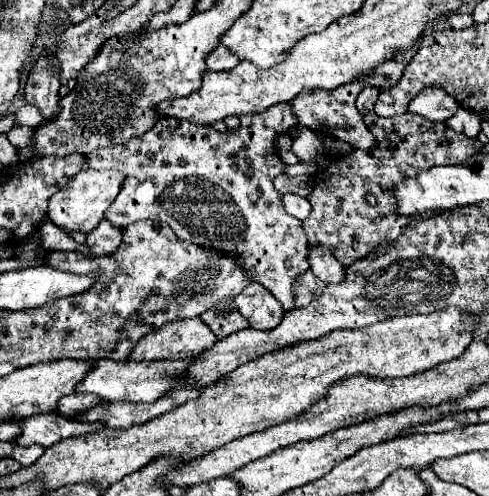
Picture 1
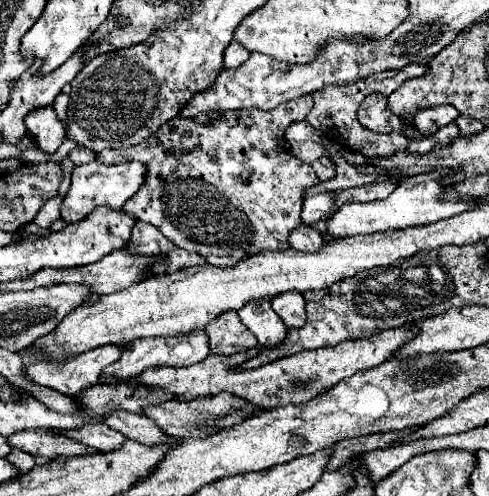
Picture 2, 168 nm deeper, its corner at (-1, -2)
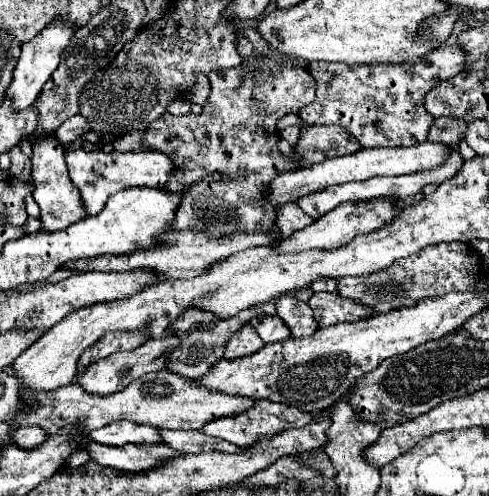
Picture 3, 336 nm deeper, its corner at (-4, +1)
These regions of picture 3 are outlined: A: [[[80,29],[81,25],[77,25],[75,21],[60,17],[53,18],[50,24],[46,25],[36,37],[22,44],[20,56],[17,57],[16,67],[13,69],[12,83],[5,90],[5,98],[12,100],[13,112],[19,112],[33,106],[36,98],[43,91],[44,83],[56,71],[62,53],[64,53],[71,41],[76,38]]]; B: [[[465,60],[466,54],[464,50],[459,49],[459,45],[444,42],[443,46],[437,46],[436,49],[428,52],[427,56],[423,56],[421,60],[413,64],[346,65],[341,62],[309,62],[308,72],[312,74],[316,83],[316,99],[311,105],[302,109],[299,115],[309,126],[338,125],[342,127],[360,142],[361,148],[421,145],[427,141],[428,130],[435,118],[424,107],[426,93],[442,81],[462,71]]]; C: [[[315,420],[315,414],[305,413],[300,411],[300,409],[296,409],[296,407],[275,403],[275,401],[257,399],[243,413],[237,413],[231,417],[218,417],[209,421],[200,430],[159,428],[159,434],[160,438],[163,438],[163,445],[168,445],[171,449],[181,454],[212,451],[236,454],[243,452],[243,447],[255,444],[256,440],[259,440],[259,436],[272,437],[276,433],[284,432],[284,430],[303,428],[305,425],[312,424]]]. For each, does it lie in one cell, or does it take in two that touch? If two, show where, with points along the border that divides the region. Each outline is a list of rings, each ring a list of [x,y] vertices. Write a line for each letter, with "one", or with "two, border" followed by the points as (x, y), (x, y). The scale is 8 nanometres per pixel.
A: one
B: one
C: two, border (199, 431), (208, 435), (218, 436), (238, 444), (242, 448)

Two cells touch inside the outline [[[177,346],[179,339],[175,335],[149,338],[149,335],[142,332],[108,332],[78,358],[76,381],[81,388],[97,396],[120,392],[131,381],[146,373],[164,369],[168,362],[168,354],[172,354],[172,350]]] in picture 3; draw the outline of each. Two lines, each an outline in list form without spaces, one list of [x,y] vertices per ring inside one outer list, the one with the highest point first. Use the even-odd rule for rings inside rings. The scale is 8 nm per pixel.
[[[108,332],[92,347],[86,349],[77,361],[76,379],[81,377],[90,364],[102,361],[106,357],[120,351],[133,351],[149,339],[149,335],[142,332]]]
[[[175,335],[149,338],[133,351],[120,351],[102,359],[102,361],[90,364],[76,381],[78,385],[81,385],[81,388],[97,396],[108,396],[120,392],[131,381],[144,376],[146,373],[164,369],[168,362],[168,354],[172,354],[172,350],[176,349],[177,346],[179,346],[179,339]]]

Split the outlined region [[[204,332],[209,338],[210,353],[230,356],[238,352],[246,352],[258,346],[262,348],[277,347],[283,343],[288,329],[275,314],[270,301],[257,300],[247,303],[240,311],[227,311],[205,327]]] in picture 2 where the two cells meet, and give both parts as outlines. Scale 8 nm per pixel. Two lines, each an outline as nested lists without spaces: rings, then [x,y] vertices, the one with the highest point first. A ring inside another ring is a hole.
[[[270,301],[247,303],[237,314],[245,327],[257,337],[258,345],[262,348],[277,347],[287,336],[288,329],[273,311]]]
[[[227,311],[205,327],[210,353],[230,356],[258,347],[257,337],[241,322],[237,311]]]

